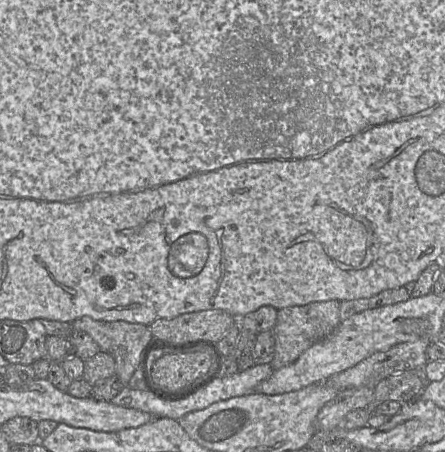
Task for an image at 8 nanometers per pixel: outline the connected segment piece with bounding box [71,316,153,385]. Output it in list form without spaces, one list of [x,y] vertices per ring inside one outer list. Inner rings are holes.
[[[83,316],[71,324],[74,330],[90,335],[100,351],[113,356],[116,376],[125,385],[138,368],[140,356],[153,336],[148,326],[126,321],[99,321]]]

